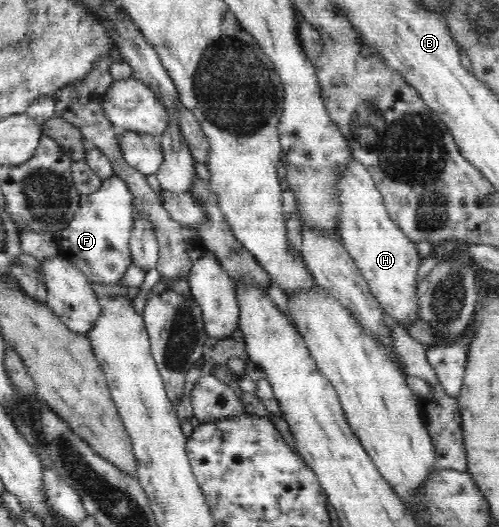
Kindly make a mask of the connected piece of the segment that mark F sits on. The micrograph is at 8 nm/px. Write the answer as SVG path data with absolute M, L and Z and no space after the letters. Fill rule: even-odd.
M113 173L95 192L82 196L79 212L65 230L53 236L58 255L81 269L89 281L117 285L132 264L129 247L130 230L135 217L132 202L133 195L127 183Z

